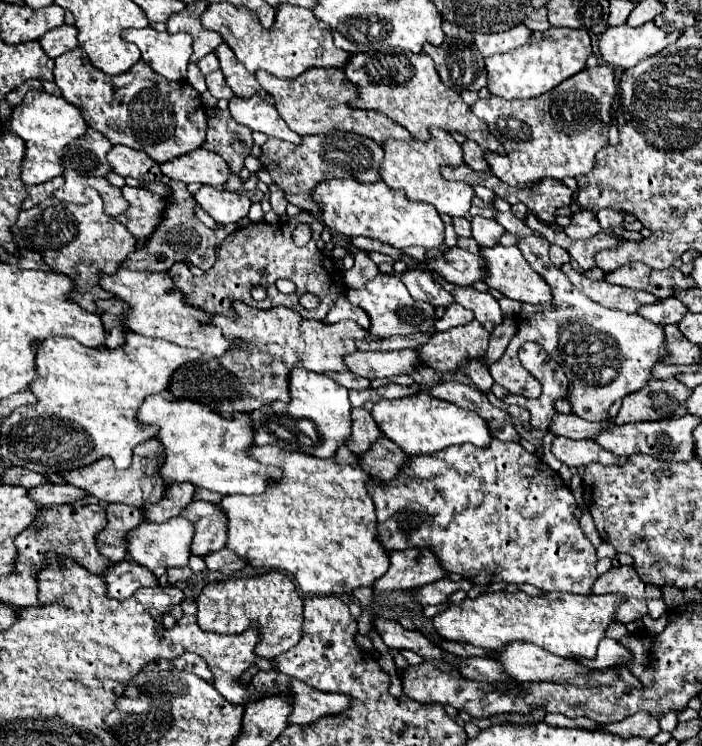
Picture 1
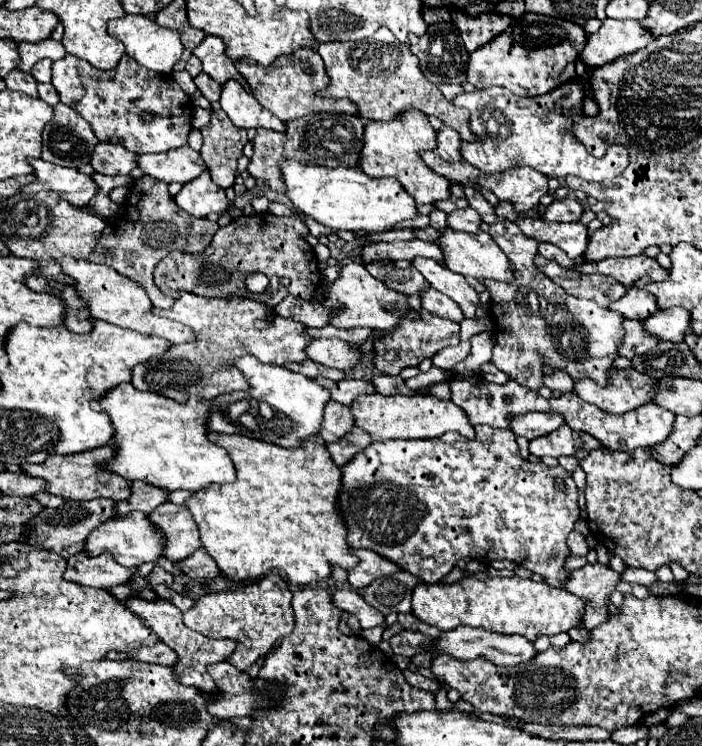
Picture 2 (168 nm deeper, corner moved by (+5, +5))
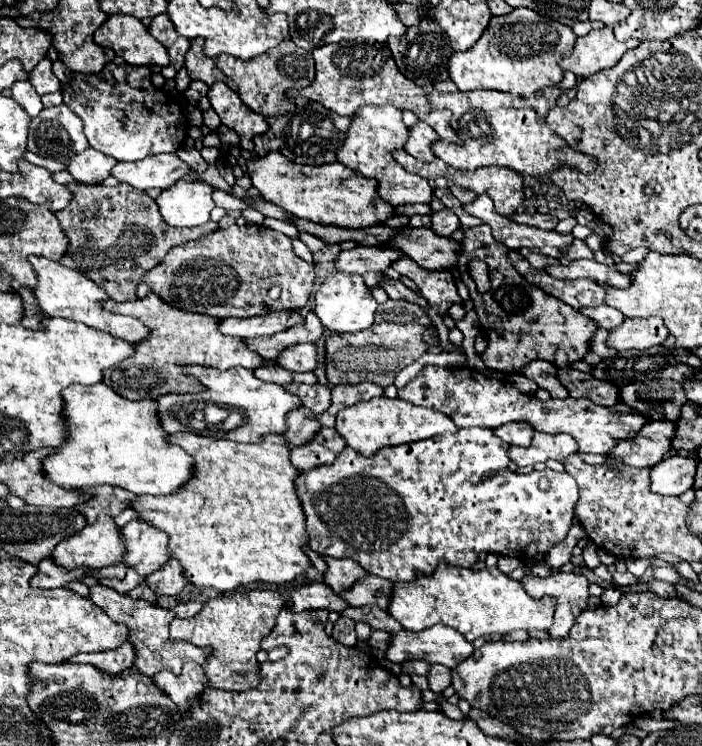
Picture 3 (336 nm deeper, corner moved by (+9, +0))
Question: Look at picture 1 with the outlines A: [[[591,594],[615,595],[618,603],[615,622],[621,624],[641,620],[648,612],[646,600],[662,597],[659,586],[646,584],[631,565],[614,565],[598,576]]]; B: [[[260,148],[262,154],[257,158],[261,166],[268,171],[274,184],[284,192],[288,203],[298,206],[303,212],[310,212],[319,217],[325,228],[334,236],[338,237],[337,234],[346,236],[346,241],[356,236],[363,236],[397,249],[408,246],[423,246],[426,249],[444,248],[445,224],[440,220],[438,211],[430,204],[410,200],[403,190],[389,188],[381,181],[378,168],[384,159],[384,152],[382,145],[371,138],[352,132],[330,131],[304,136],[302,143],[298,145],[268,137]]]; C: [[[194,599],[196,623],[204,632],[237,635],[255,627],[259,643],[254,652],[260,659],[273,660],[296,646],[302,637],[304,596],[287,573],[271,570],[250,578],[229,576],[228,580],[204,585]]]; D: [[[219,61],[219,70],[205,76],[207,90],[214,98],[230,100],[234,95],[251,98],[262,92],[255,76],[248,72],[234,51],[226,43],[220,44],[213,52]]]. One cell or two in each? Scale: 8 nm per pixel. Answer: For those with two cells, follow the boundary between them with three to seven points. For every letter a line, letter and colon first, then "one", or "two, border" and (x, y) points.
A: one
B: two, border (380, 181), (359, 181), (350, 177), (323, 179), (310, 194), (317, 204), (319, 216)
C: one
D: two, border (219, 68), (225, 83), (234, 94)

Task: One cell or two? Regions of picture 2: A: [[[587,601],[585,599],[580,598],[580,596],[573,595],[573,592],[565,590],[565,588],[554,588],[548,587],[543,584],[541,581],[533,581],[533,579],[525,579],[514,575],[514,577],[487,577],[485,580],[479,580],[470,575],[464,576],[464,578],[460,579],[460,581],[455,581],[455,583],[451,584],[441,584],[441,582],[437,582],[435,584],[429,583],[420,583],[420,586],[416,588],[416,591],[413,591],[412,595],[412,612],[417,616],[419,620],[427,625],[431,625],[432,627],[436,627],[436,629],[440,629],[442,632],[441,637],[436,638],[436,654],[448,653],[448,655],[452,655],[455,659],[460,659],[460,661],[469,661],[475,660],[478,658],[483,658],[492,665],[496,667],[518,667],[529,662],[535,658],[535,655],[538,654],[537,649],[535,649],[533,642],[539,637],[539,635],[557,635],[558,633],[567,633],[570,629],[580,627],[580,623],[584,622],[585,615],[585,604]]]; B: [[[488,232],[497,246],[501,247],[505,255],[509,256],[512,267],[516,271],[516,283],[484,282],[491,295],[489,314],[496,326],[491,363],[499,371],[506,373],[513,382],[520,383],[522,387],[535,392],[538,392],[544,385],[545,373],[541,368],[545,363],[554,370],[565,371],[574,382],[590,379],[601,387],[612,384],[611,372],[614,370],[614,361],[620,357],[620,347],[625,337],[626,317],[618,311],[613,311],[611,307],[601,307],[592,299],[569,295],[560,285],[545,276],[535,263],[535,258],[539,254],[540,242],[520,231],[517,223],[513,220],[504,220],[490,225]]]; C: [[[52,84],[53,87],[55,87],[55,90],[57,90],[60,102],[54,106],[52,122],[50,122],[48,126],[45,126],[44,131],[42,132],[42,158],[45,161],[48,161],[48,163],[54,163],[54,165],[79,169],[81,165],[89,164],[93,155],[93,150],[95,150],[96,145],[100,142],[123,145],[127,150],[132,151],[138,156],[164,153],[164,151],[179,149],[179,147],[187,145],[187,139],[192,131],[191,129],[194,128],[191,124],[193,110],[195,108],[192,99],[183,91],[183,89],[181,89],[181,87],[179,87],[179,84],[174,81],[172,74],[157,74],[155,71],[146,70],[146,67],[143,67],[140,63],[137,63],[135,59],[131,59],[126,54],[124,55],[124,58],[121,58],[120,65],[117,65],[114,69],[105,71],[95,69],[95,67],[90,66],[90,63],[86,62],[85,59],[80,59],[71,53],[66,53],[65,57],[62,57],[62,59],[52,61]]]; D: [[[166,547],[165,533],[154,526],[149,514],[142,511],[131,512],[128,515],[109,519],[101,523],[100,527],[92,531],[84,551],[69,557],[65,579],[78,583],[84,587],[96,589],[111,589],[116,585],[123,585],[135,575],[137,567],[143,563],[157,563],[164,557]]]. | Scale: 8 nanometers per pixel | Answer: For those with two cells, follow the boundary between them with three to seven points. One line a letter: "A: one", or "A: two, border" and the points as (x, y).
A: two, border (442, 632), (468, 625), (494, 632), (522, 634), (532, 642)
B: one
C: two, border (59, 102), (71, 106), (90, 125), (99, 142)
D: two, border (83, 551), (92, 555), (101, 552), (109, 553), (120, 564), (135, 568)

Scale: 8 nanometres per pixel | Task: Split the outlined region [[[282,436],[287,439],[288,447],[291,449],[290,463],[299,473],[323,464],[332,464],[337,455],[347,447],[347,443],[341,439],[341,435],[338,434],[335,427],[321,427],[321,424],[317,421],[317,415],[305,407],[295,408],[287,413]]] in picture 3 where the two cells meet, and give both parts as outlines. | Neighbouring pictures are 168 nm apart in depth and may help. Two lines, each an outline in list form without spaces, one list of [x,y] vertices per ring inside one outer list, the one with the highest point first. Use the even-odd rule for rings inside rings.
[[[305,407],[295,408],[285,417],[285,430],[282,436],[287,439],[288,447],[292,449],[305,444],[320,428],[317,415],[311,410]]]
[[[321,427],[305,444],[291,449],[289,460],[301,473],[323,464],[332,464],[345,447],[347,443],[341,439],[335,427]]]

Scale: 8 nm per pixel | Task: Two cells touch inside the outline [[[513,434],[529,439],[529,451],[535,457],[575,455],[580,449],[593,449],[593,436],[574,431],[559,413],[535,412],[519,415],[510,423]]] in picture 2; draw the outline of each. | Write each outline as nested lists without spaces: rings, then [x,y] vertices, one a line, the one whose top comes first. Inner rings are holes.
[[[535,412],[519,415],[510,423],[513,434],[526,437],[531,442],[566,425],[565,417],[559,413]]]
[[[563,425],[538,439],[533,439],[529,445],[531,455],[535,457],[554,457],[575,455],[580,449],[593,449],[591,443],[593,436],[583,431],[574,431],[571,427]]]

